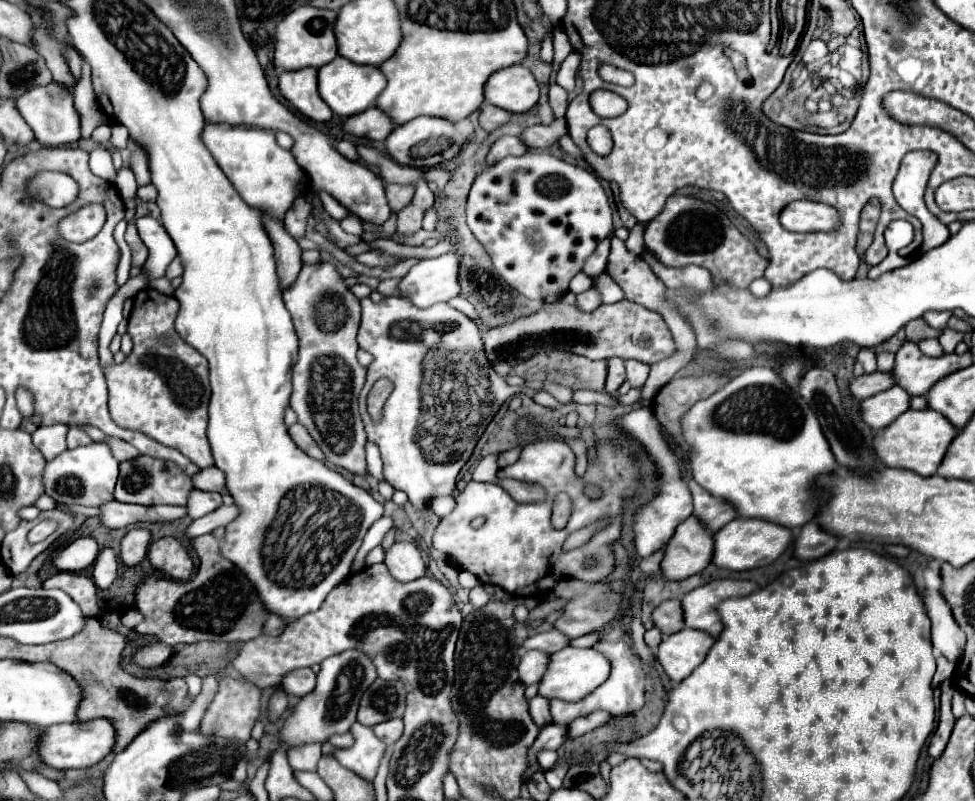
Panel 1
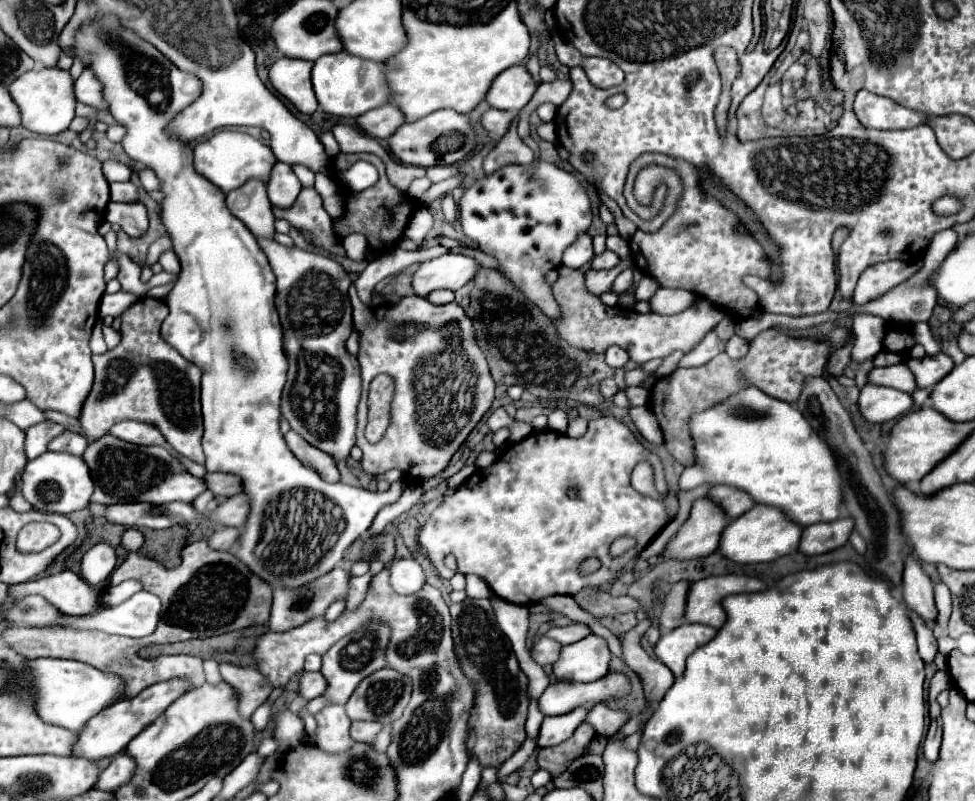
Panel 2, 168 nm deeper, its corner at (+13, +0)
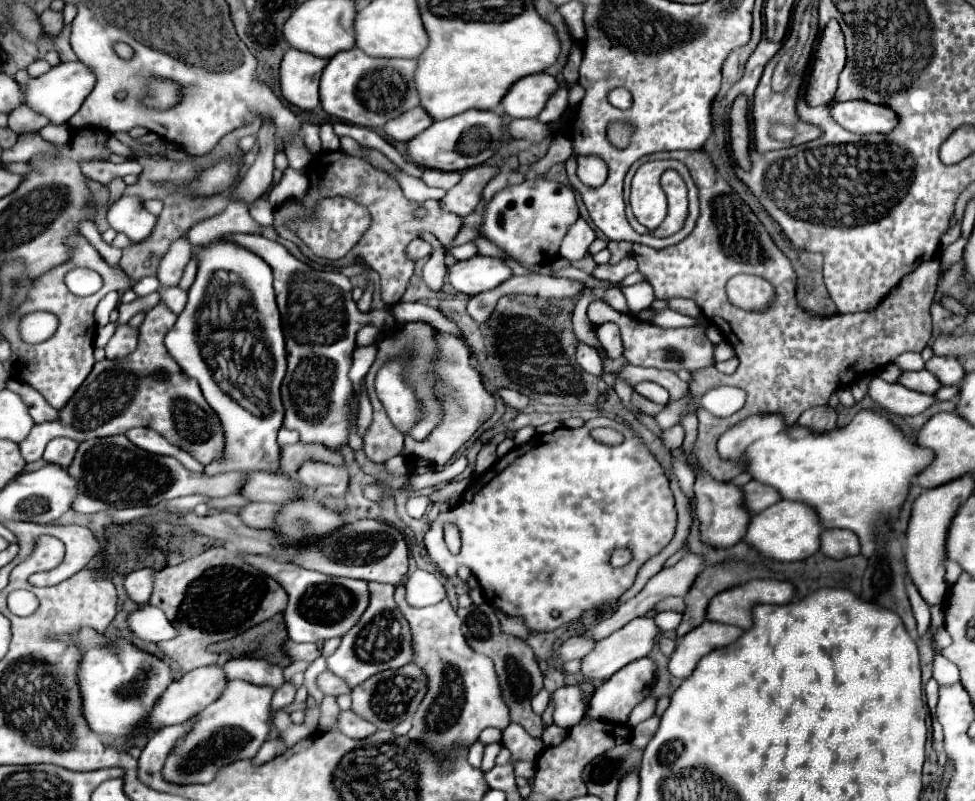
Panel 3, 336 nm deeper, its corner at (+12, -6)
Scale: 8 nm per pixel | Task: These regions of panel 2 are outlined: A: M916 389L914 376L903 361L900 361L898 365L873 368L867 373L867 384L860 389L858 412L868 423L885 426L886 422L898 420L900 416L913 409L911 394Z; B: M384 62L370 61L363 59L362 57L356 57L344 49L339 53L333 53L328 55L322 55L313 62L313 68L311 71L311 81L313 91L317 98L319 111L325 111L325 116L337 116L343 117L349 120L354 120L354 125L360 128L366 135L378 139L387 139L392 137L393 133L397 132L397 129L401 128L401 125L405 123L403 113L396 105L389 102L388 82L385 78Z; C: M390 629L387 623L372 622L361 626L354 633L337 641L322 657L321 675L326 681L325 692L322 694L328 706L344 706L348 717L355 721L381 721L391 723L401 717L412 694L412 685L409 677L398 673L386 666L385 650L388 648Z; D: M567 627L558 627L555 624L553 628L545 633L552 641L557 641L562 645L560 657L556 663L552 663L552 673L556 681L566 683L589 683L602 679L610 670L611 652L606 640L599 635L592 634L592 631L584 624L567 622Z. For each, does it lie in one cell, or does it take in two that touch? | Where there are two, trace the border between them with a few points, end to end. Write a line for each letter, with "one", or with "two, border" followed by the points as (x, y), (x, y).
A: two, border (867, 384), (893, 386), (910, 394)
B: two, border (388, 102), (379, 107), (371, 108), (353, 119)
C: two, border (385, 666), (369, 674), (354, 689), (344, 703), (344, 706)
D: two, border (591, 634), (576, 641), (562, 646)

